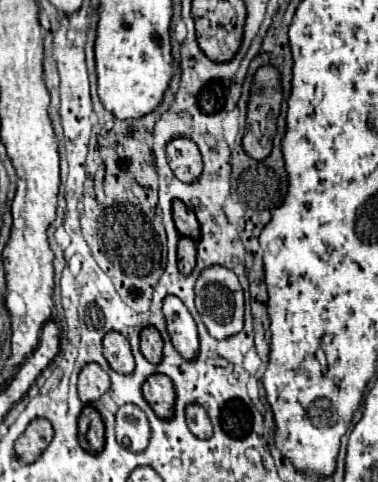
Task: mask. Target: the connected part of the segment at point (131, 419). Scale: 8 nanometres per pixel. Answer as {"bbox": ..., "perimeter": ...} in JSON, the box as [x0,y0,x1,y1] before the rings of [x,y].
{"bbox":[115,404,151,452],"perimeter":[[[125,404],[117,410],[117,422],[115,422],[115,434],[117,442],[125,446],[129,452],[143,452],[147,448],[151,430],[149,420],[141,408],[135,404]]]}

